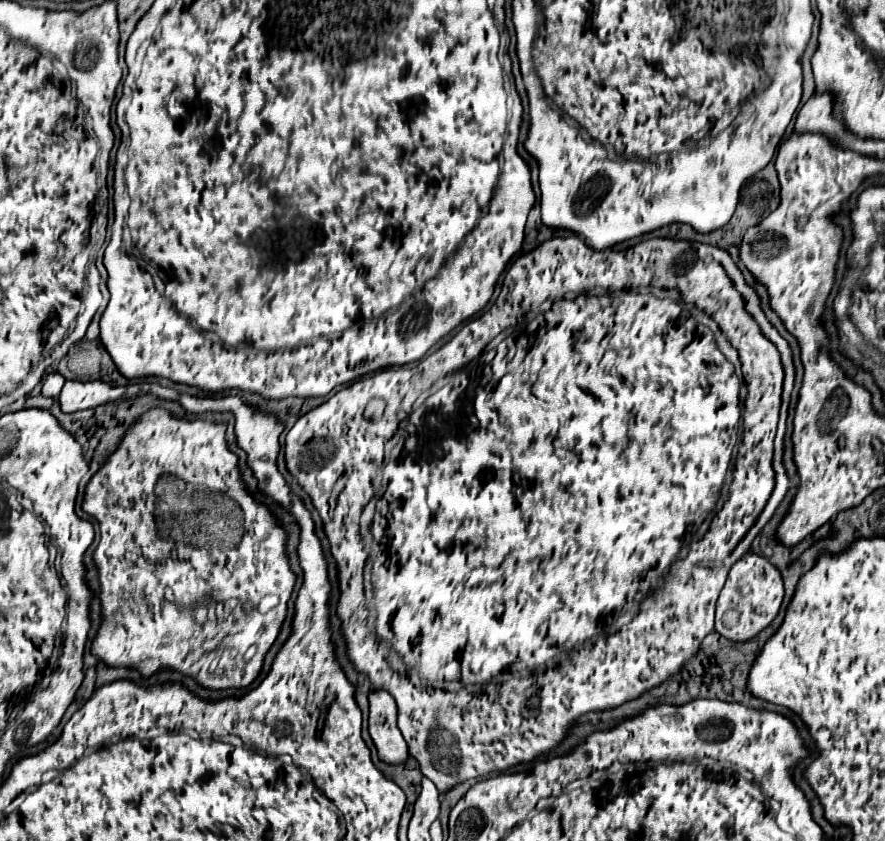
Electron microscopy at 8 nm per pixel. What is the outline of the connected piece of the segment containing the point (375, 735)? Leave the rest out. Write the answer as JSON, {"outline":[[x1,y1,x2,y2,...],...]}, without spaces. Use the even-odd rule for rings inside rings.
{"outline":[[373,689,369,693,369,735,381,761,397,765,409,757,407,743,397,729,395,699,385,689]]}

